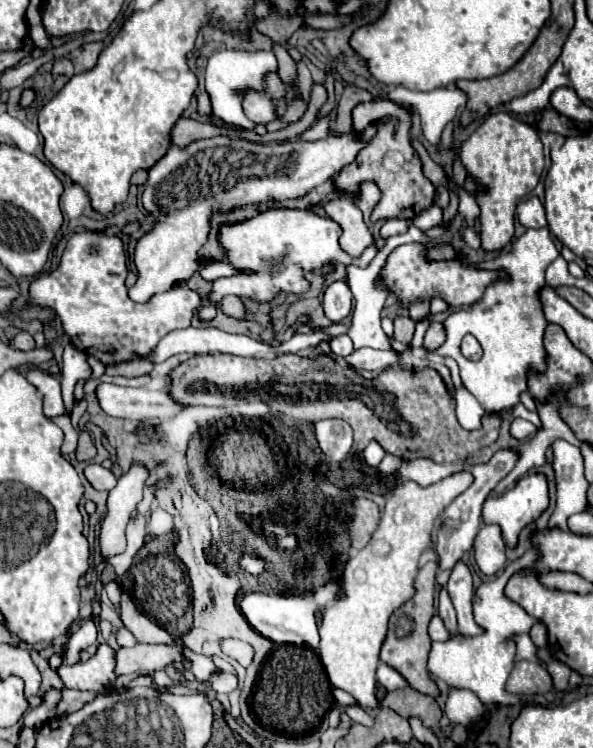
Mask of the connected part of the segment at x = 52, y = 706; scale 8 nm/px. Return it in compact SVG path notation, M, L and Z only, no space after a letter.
M58 689L48 691L48 693L44 695L44 701L42 701L38 707L34 707L32 711L28 711L28 713L24 715L24 721L22 721L22 725L20 725L20 731L26 729L26 727L38 729L38 727L42 727L44 723L48 723L48 721L56 715L56 705L58 705L58 701L60 701L60 691L58 691Z

